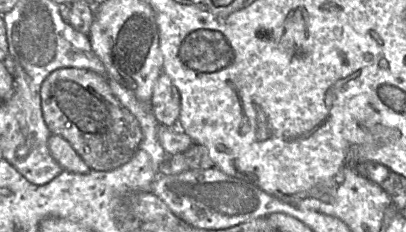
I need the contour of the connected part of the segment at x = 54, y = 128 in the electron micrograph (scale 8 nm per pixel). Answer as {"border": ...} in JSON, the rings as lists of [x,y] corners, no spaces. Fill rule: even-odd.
{"border":[[[78,68],[53,71],[41,85],[40,99],[43,119],[51,134],[68,141],[90,169],[110,171],[126,164],[134,156],[143,139],[137,118],[115,97],[109,85],[109,78],[93,71]]]}

